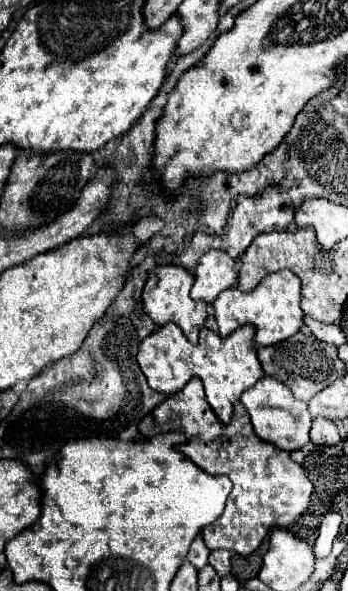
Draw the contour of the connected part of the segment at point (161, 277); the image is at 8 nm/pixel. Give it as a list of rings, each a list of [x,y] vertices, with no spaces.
[[[161,266],[155,272],[151,272],[149,278],[157,278],[155,282],[145,284],[141,300],[143,300],[143,310],[145,314],[157,324],[163,326],[167,322],[177,324],[183,334],[187,336],[187,340],[191,340],[191,344],[197,344],[199,340],[199,330],[205,326],[205,318],[207,318],[207,304],[205,302],[195,302],[189,298],[189,290],[193,286],[193,274],[189,274],[185,268],[181,266]]]

